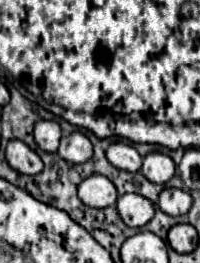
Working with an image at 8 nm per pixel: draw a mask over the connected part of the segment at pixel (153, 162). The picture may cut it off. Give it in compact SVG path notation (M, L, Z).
M154 151L154 153L148 153L148 155L144 157L144 165L142 165L140 171L142 171L152 183L164 185L166 181L172 179L174 169L176 169L176 165L174 165L174 161L172 161L168 155Z

